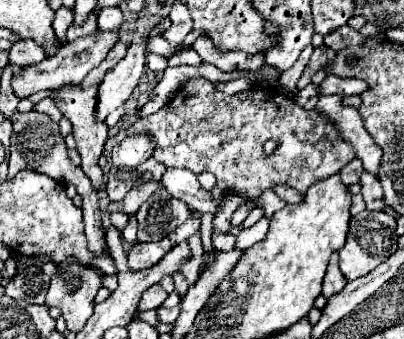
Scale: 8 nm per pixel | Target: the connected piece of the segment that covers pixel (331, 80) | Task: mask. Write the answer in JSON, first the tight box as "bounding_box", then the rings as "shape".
{"bounding_box":[320,75,368,97],"shape":[[[328,75],[322,83],[320,83],[320,95],[340,95],[340,97],[348,97],[348,95],[362,95],[364,91],[368,91],[368,83],[360,81],[360,79],[346,79],[346,77],[338,77],[338,75]]]}

